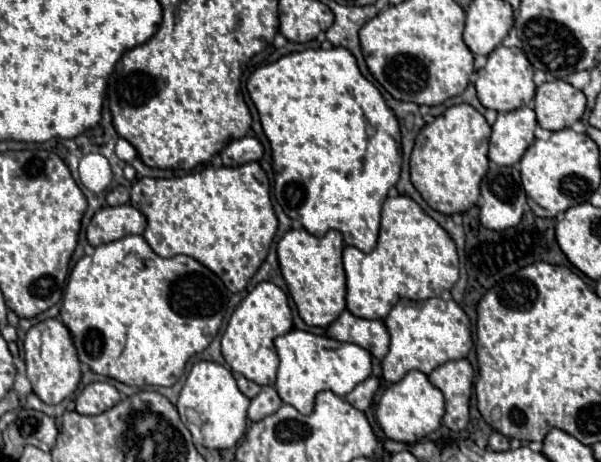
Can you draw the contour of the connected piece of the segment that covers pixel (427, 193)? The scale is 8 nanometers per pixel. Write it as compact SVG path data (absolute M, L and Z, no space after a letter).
M467 103L449 107L445 115L435 117L433 123L425 125L419 131L409 159L411 183L429 207L439 213L453 215L463 213L477 203L479 183L489 169L489 135L491 127L485 117Z

